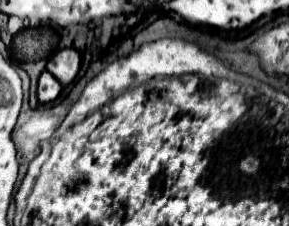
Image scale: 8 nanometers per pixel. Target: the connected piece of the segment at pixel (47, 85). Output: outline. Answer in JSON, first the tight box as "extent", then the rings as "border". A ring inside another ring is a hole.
{"extent":[38,71,62,103],"border":[[[42,71],[40,81],[38,81],[38,101],[50,103],[60,95],[60,91],[62,91],[62,85],[56,81],[56,77],[50,75],[48,71]]]}

